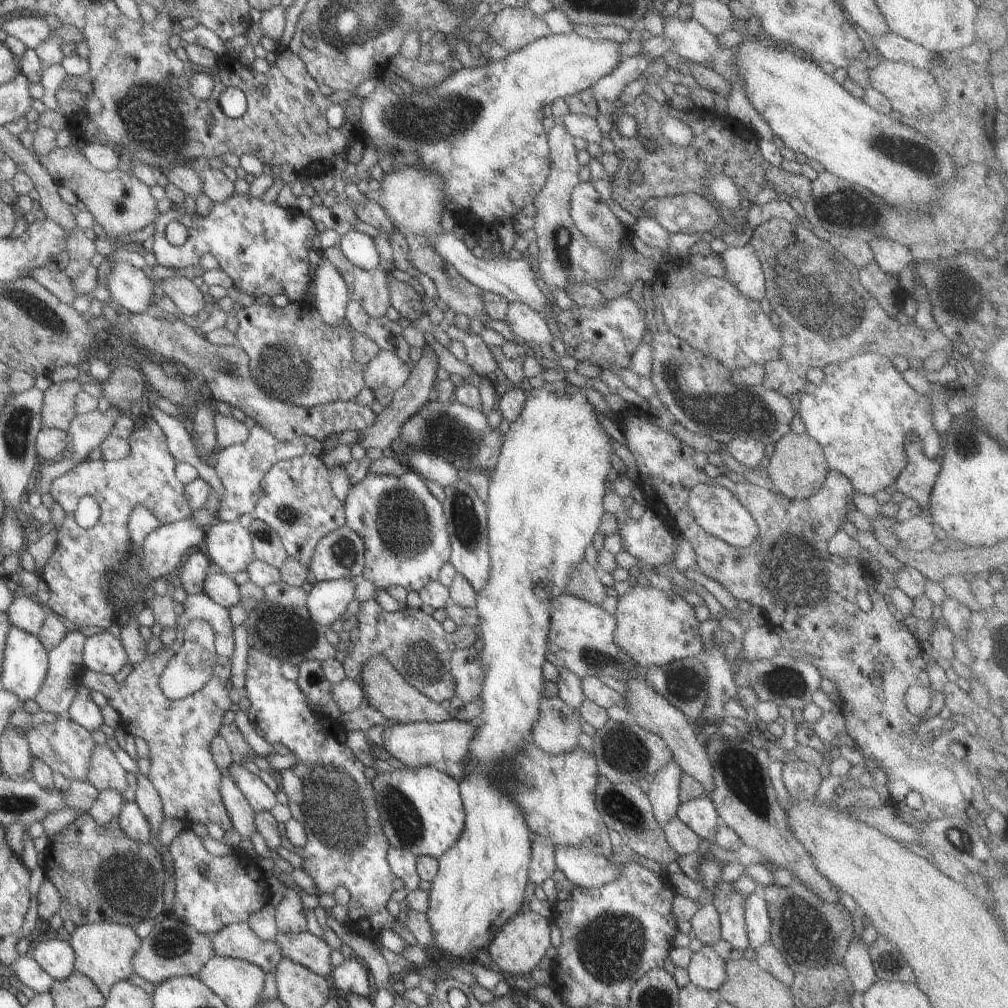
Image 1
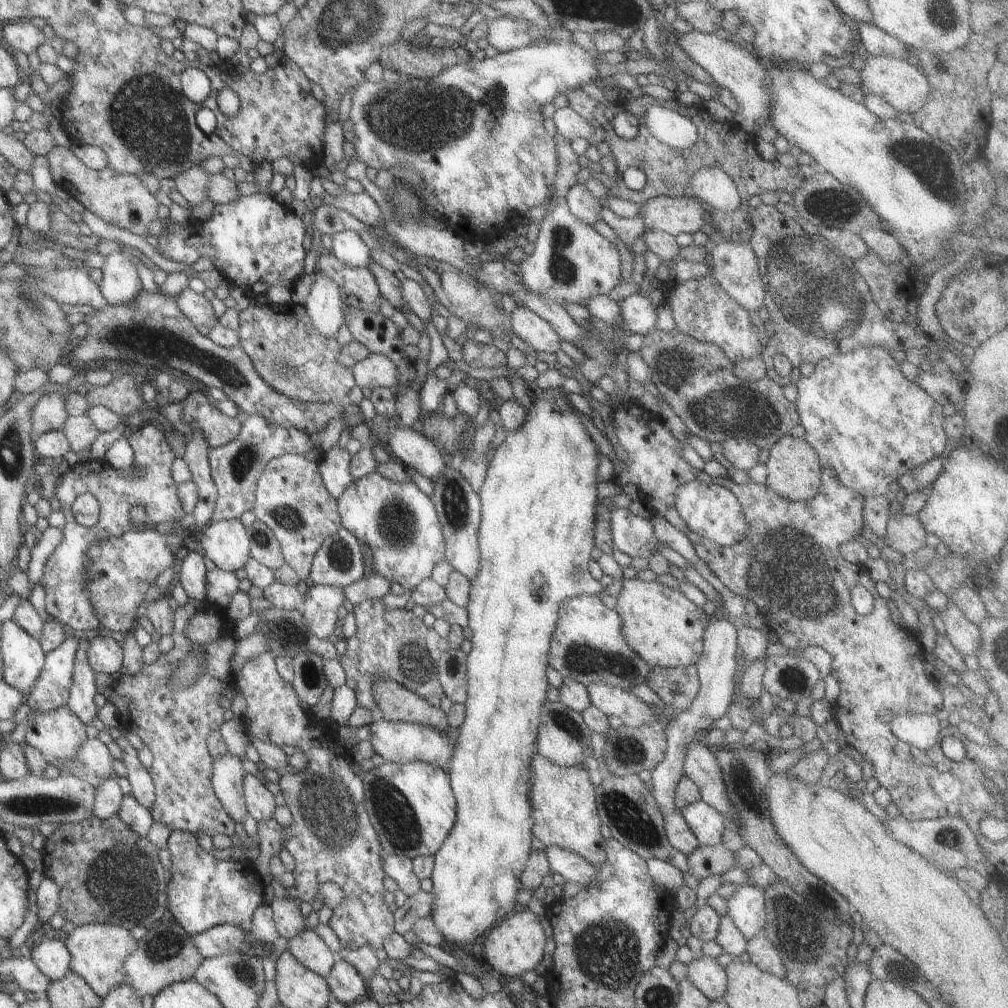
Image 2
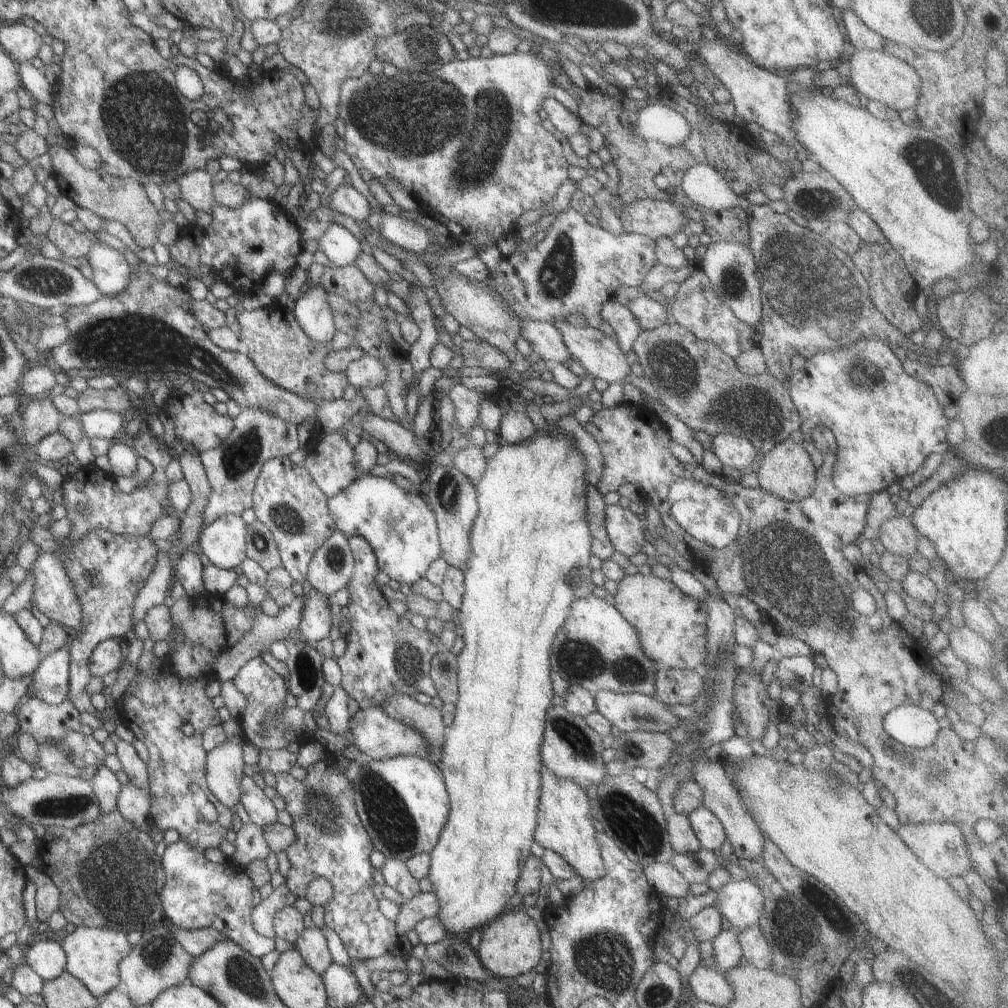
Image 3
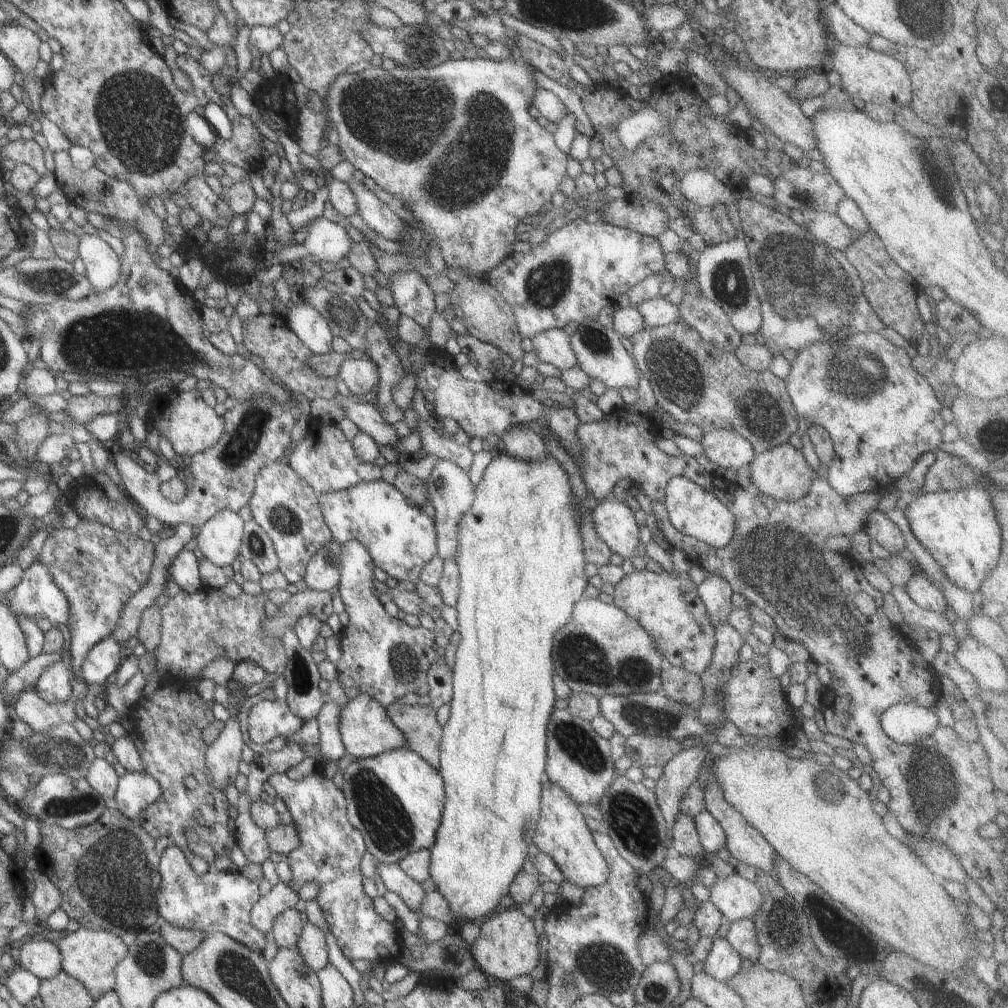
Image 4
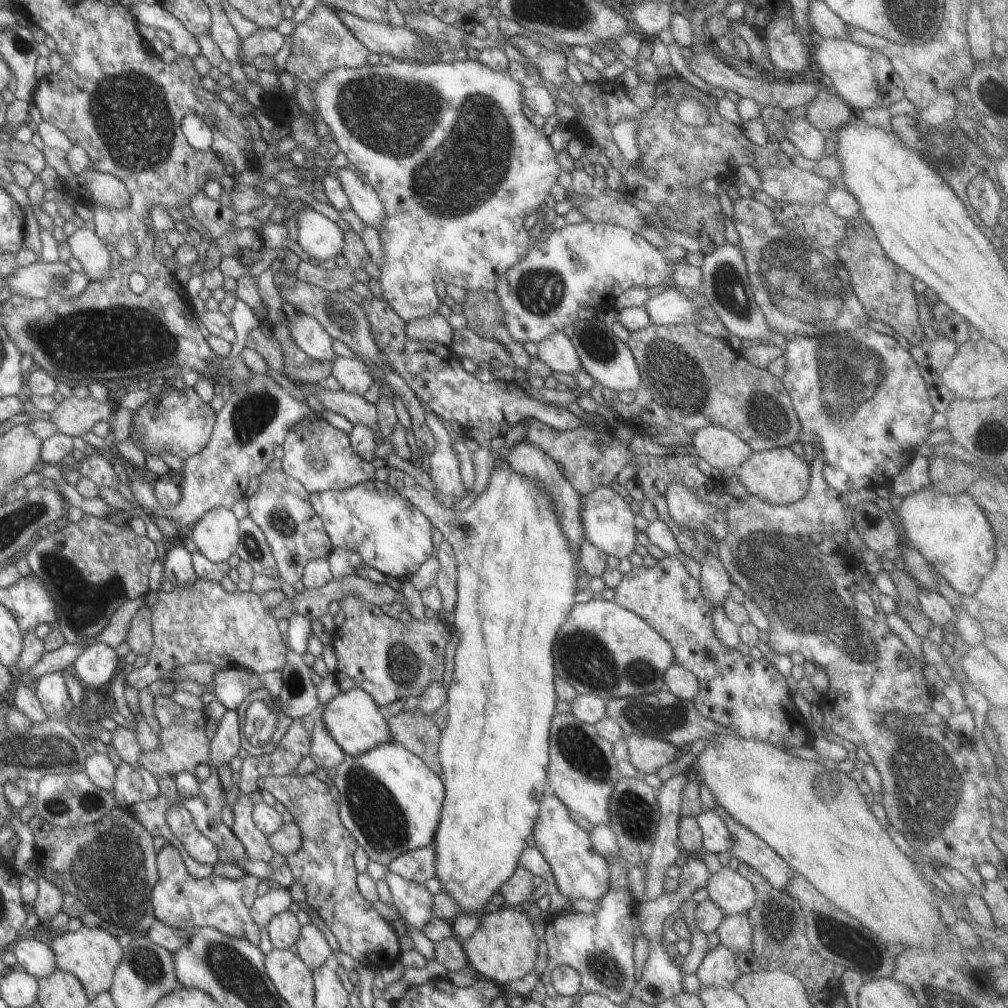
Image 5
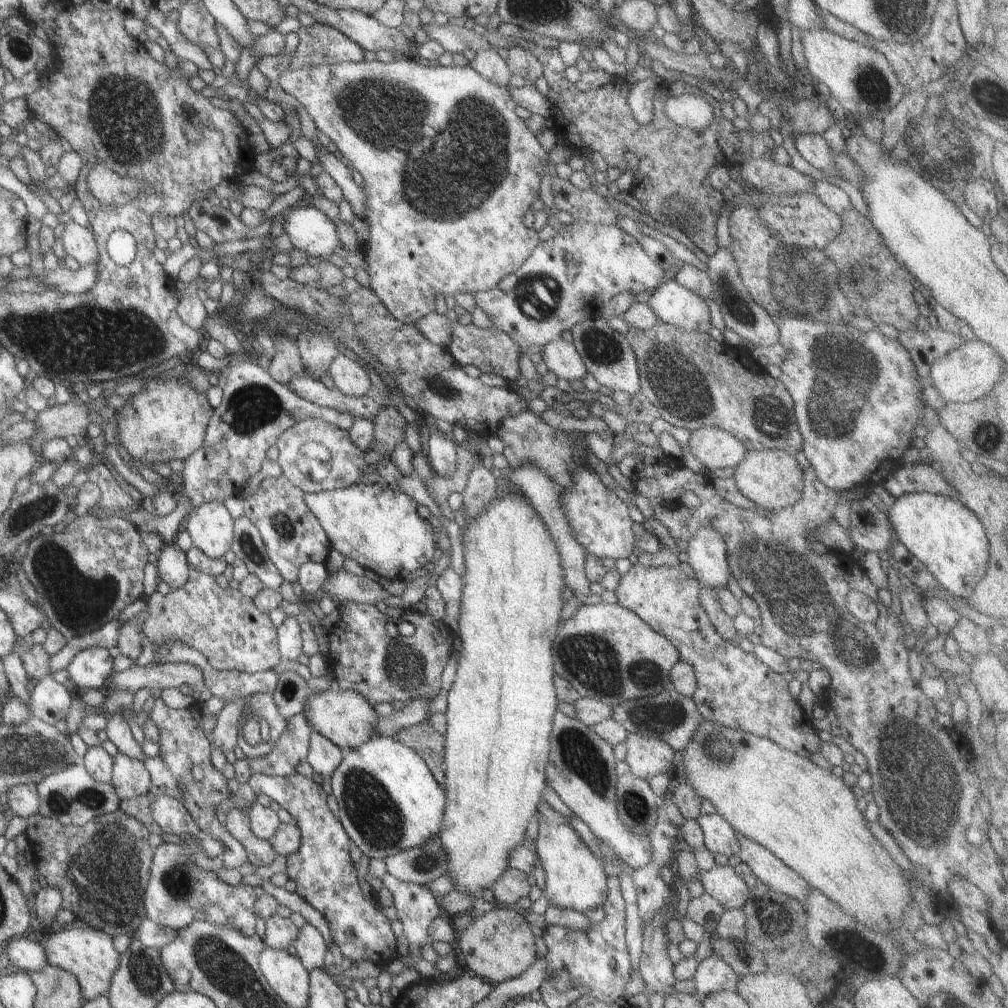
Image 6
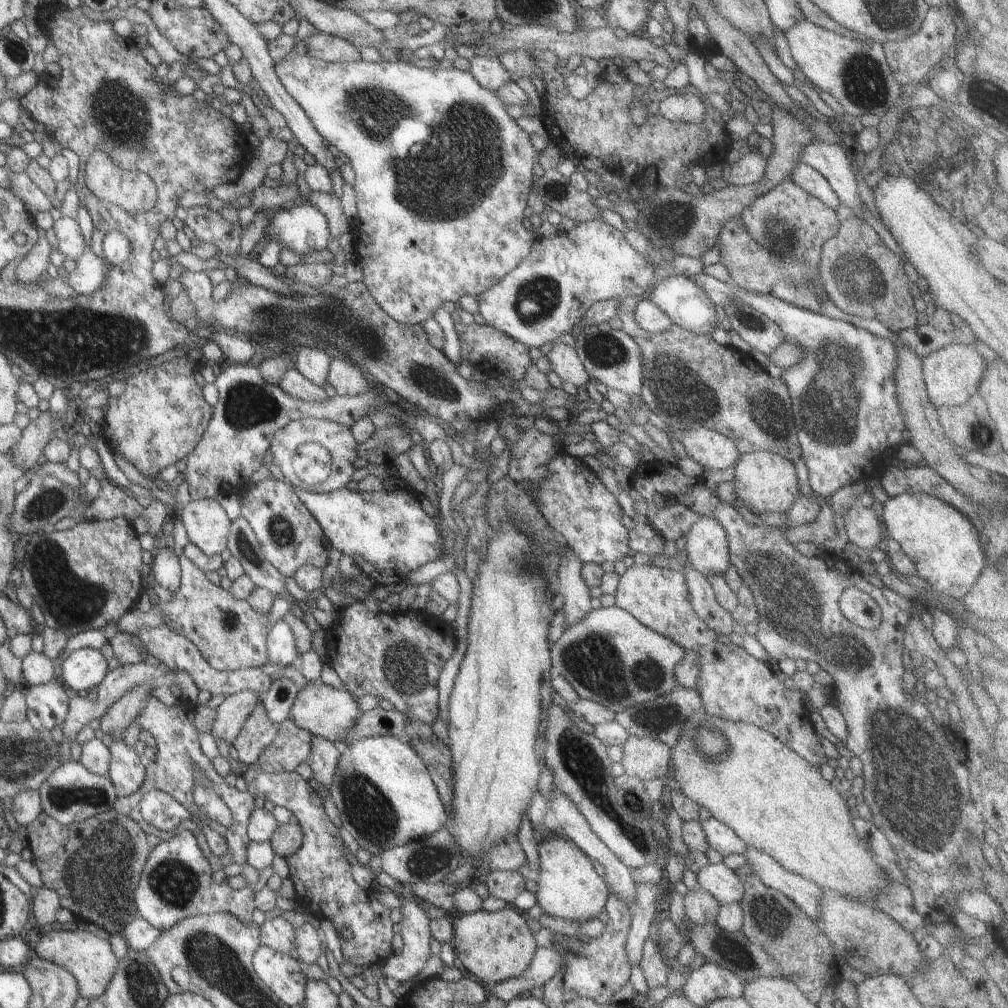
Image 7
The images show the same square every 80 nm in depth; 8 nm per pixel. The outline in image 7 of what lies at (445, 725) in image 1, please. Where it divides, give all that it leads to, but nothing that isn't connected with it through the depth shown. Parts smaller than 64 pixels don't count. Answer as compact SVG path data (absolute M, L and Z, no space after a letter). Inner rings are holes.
M320 679L310 681L302 690L298 690L289 711L289 718L313 737L331 741L336 744L340 752L345 750L342 739L350 728L353 728L355 720L361 716L362 711L357 707L354 696L343 689L337 689L324 685Z

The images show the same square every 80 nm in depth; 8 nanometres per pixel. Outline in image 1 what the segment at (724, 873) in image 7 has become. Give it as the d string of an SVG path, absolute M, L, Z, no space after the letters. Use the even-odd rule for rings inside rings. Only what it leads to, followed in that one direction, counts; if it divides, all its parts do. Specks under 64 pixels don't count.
M751 892L743 898L743 928L748 940L748 948L757 948L769 940L769 916L764 898Z

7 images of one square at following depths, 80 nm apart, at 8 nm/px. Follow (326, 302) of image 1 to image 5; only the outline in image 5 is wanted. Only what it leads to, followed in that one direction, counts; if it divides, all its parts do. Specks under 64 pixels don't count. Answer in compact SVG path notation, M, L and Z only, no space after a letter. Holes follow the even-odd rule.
M297 310L291 320L284 322L296 347L310 359L328 361L335 357L331 351L333 339L313 316Z

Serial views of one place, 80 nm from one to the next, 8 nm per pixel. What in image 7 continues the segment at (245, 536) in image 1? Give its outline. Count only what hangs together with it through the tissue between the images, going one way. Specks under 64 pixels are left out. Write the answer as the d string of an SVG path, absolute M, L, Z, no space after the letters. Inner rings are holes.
M215 499L190 500L174 516L179 516L188 542L203 554L211 556L225 550L230 521Z

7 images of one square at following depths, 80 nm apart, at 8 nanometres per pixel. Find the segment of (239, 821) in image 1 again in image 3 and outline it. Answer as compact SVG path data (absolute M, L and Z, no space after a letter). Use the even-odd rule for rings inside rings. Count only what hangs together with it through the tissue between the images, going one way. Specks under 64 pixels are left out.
M241 737L233 739L224 739L224 741L209 749L206 752L204 760L205 782L210 794L215 797L224 807L235 812L235 806L240 802L240 790L238 788L239 781L243 776L243 761L241 751Z

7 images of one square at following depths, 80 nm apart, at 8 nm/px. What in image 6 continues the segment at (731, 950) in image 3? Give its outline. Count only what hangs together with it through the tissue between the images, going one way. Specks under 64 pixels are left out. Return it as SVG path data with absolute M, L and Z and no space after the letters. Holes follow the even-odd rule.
M711 953L698 962L690 979L695 985L695 994L703 998L717 991L734 992L740 978L719 955Z

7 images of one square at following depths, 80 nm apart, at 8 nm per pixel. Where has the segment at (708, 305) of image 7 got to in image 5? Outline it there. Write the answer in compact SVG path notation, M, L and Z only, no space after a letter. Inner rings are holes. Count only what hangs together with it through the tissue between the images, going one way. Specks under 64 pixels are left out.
M667 282L667 288L657 294L650 296L642 307L647 313L649 323L654 325L691 325L694 321L695 311L699 308L687 297L673 290L673 285Z

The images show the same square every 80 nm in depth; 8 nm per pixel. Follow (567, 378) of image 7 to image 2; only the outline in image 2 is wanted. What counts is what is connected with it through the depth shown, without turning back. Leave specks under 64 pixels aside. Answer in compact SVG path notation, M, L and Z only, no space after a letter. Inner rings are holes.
M522 305L509 313L512 334L528 345L532 352L556 354L565 348L553 328L543 319Z

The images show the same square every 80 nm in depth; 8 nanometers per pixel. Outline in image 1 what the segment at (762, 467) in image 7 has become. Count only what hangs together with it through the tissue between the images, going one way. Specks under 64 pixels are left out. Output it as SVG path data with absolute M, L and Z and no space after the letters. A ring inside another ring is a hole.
M790 431L773 444L773 454L767 462L764 476L783 497L807 499L820 490L828 471L819 444L803 433L793 434Z

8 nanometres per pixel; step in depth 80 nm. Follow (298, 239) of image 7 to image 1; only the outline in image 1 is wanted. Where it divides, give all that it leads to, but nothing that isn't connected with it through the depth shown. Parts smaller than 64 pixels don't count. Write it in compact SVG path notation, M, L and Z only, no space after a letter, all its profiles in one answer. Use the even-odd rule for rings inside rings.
M349 230L341 235L337 242L337 248L341 256L351 262L353 266L361 269L376 269L379 266L379 258L375 244L371 236Z

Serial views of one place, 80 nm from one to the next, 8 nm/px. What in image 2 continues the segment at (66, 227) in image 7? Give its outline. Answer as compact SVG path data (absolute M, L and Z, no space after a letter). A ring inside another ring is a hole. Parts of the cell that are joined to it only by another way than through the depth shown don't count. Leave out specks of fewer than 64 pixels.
M131 251L109 252L105 255L99 270L101 281L97 284L99 293L108 304L127 304L141 290L141 282L134 265L130 262Z

